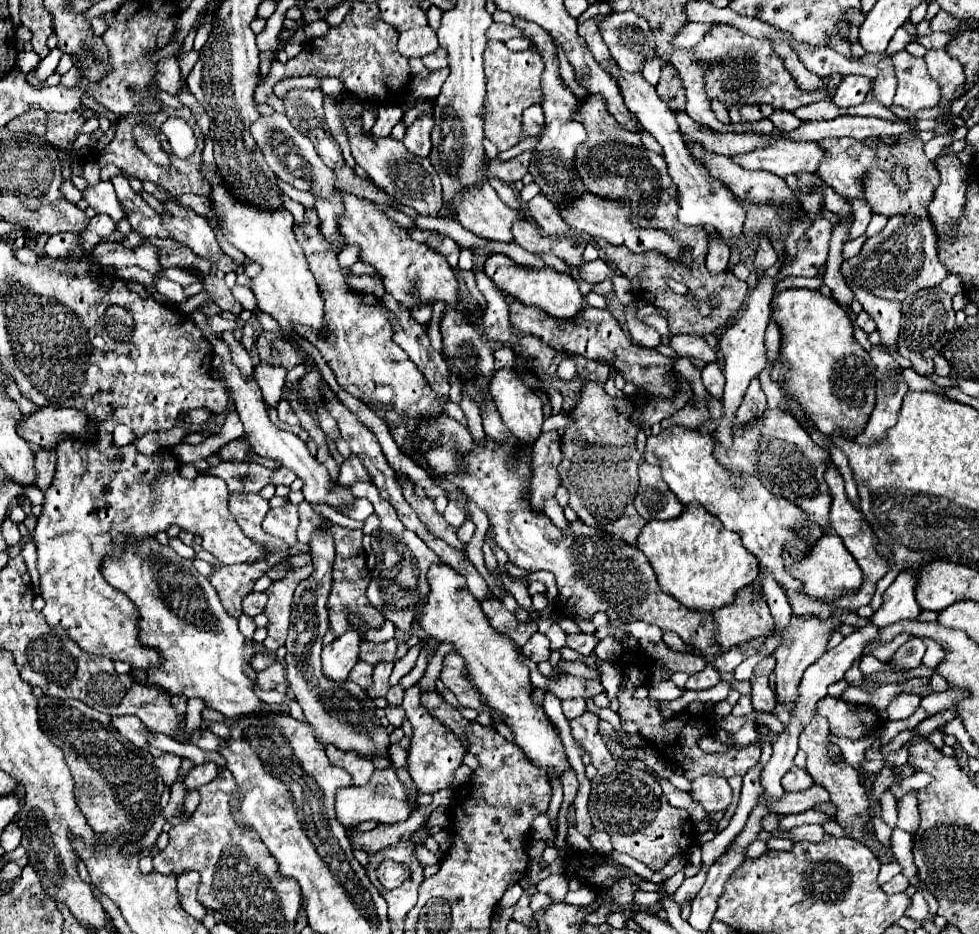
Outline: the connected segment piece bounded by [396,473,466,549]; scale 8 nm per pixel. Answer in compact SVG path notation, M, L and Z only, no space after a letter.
M396 473L396 475L404 479L404 483L402 483L402 495L404 495L404 499L410 503L410 507L418 513L418 517L422 519L422 523L424 523L436 537L444 539L448 545L464 549L466 545L462 545L462 543L458 541L458 537L456 537L456 527L448 525L446 519L436 511L434 499L416 497L416 493L414 493L414 483L412 483L404 473Z

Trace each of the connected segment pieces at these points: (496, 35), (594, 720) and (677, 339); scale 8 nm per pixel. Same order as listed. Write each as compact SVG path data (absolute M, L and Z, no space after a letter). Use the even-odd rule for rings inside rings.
M492 23L488 29L488 39L494 41L508 41L512 37L522 37L520 31L516 31L514 25L504 25L504 23Z
M588 711L582 717L570 721L572 737L590 755L592 765L596 767L596 775L590 781L592 791L588 799L592 825L598 831L606 831L610 835L612 847L616 851L628 853L652 871L662 871L672 857L690 853L690 849L698 841L698 833L694 831L696 827L686 809L678 809L668 803L654 777L636 767L624 767L614 761L598 733L598 721L598 715Z
M674 335L670 339L670 347L676 351L678 357L700 359L704 363L716 361L716 355L708 347L708 343L702 337L696 337L696 335Z

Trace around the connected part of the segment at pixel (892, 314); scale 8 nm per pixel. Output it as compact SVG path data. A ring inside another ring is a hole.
M852 285L852 291L856 293L856 301L862 303L864 311L876 321L878 333L884 347L892 347L898 351L898 331L900 331L900 303L898 301L886 301L878 299L872 293L858 289Z

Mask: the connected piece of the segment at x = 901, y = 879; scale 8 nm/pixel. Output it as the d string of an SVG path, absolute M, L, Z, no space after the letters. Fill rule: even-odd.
M894 875L888 883L884 883L882 885L882 891L886 893L886 895L892 895L892 893L902 893L906 887L908 887L910 883L908 883L908 879L904 877L904 875Z

